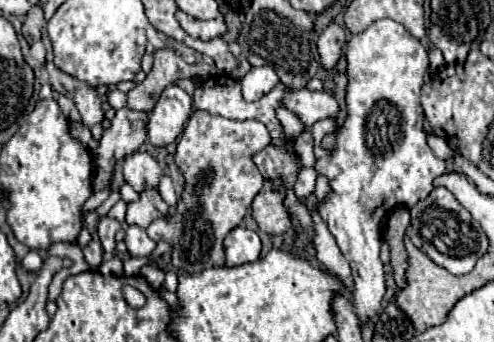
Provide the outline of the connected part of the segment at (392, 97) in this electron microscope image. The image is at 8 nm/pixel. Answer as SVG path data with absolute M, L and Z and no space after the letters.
M384 18L370 24L364 32L354 34L346 46L348 60L348 120L340 128L334 152L316 160L316 172L324 174L330 180L332 192L318 206L318 214L328 224L338 246L342 248L344 258L352 266L356 290L354 290L354 310L360 320L376 318L382 310L382 298L386 292L384 284L384 266L380 260L382 246L382 222L390 208L404 204L408 208L416 206L422 198L432 192L432 182L438 174L448 170L446 162L436 158L430 146L426 144L424 134L424 112L420 106L420 88L424 84L424 74L428 70L428 50L420 40L412 38L402 24Z

